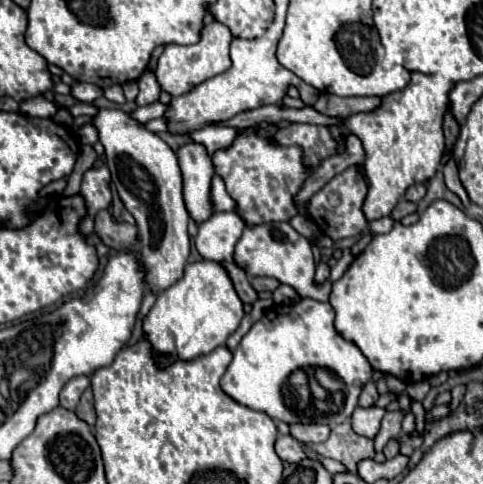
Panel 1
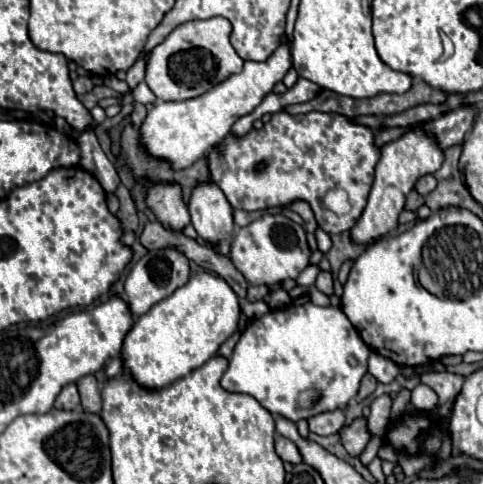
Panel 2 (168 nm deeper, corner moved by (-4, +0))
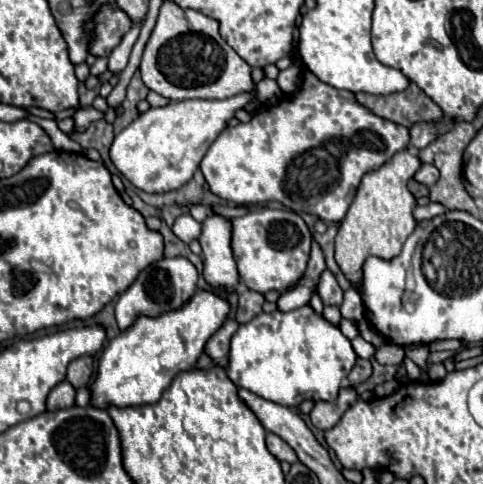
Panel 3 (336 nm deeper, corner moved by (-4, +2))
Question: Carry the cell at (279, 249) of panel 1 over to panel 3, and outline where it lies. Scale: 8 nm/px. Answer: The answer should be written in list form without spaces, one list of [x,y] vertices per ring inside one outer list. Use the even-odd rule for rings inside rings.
[[[256,209],[242,217],[230,219],[232,223],[232,253],[238,263],[238,273],[248,289],[258,293],[286,291],[306,271],[310,259],[312,233],[304,219],[294,211],[282,209]]]

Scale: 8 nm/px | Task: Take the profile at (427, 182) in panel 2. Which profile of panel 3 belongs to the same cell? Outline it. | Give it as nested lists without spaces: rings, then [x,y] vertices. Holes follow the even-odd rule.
[[[422,165],[422,167],[416,171],[414,179],[416,179],[418,183],[426,185],[426,187],[432,187],[432,185],[436,183],[436,179],[438,179],[438,169],[436,169],[434,165]]]

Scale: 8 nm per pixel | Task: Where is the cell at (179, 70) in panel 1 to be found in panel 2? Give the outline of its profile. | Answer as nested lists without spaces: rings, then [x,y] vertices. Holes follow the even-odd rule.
[[[224,17],[182,23],[152,51],[146,65],[146,85],[160,101],[182,101],[206,93],[232,73],[240,73],[244,61],[234,51],[230,35],[232,25]]]

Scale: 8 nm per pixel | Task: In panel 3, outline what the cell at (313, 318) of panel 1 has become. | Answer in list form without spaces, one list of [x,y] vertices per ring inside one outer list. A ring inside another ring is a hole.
[[[300,307],[288,313],[260,313],[240,325],[230,345],[228,377],[272,403],[298,407],[304,399],[334,401],[342,381],[356,363],[356,353],[342,331],[330,325],[312,307]]]

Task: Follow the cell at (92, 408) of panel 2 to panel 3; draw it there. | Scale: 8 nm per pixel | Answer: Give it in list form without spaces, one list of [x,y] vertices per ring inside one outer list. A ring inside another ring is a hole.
[[[84,355],[84,357],[78,357],[74,359],[70,365],[68,365],[68,373],[66,373],[66,381],[72,383],[74,389],[80,389],[84,385],[88,385],[90,381],[90,375],[92,375],[92,357]]]

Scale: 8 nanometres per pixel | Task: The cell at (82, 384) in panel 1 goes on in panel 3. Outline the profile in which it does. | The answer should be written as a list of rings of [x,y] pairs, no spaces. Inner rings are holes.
[[[68,381],[58,383],[46,399],[46,411],[58,411],[58,409],[72,407],[74,405],[74,395],[76,395],[76,389]]]

